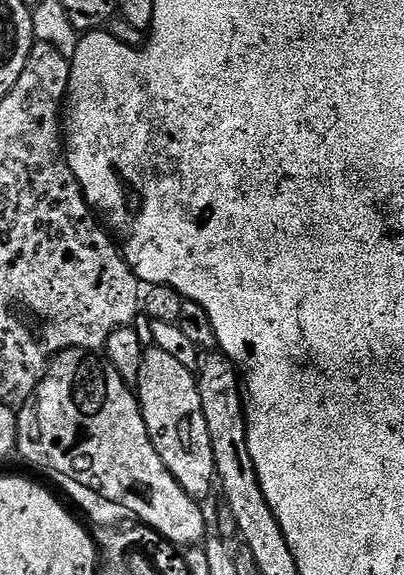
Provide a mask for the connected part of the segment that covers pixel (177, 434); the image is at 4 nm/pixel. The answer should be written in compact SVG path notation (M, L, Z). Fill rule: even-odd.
M150 346L139 369L135 394L151 445L155 445L155 453L159 453L171 477L179 481L192 499L205 501L209 490L212 487L214 490L217 466L213 460L211 437L207 433L207 417L203 417L203 401L199 397L196 374L179 365L171 353L163 353L163 349Z

